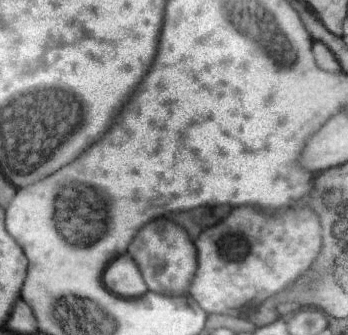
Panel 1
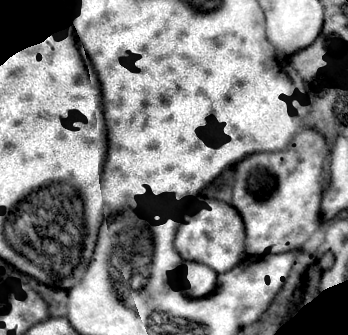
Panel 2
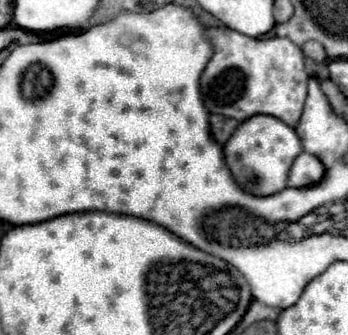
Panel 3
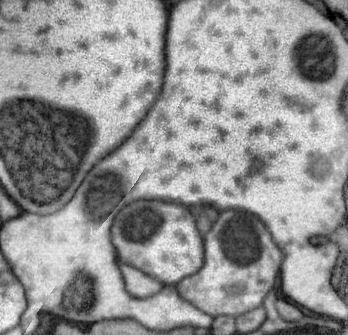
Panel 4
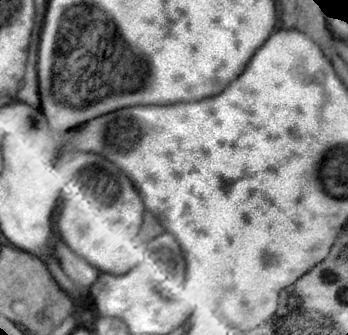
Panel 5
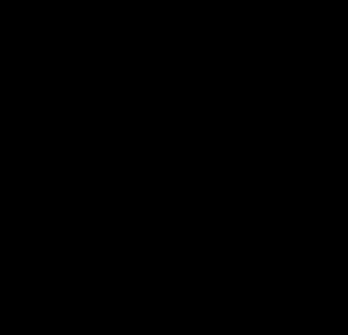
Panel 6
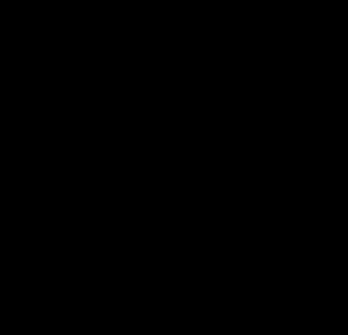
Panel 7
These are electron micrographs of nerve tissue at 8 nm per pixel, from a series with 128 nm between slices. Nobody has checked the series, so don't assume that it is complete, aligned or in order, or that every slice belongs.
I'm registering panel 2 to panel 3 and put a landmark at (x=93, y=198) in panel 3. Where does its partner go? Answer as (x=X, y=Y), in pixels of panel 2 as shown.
(x=119, y=85)

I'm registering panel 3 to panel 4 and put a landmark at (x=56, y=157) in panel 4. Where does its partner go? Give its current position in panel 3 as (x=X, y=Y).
(x=192, y=279)

